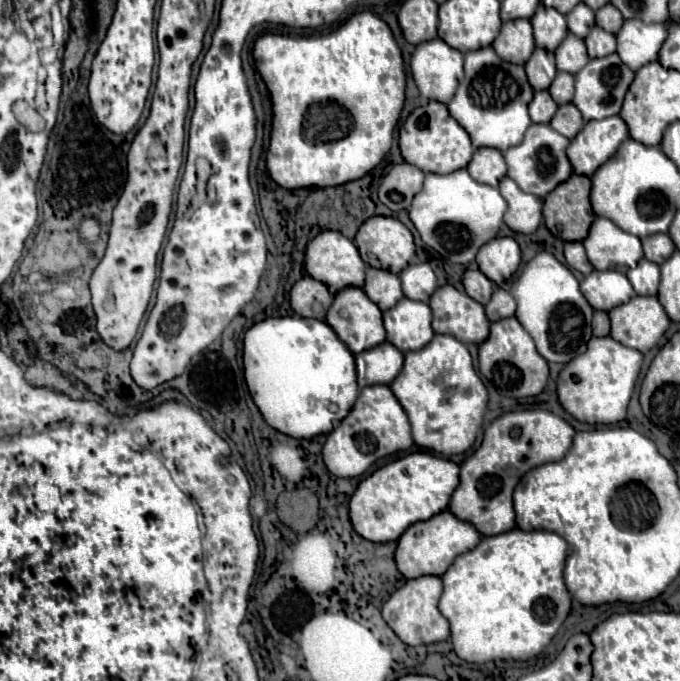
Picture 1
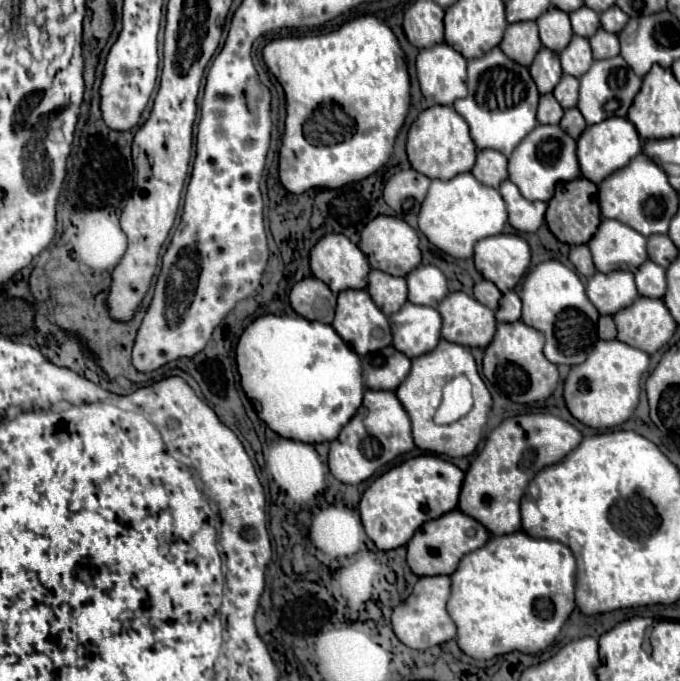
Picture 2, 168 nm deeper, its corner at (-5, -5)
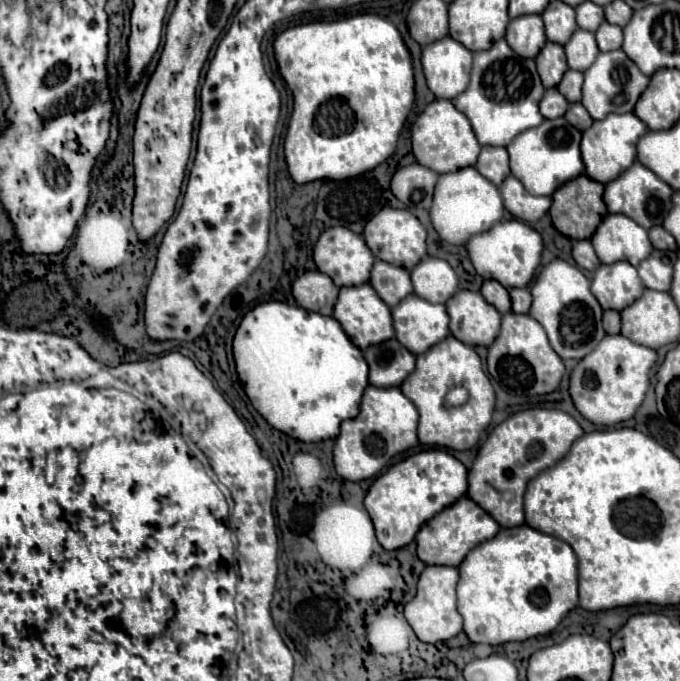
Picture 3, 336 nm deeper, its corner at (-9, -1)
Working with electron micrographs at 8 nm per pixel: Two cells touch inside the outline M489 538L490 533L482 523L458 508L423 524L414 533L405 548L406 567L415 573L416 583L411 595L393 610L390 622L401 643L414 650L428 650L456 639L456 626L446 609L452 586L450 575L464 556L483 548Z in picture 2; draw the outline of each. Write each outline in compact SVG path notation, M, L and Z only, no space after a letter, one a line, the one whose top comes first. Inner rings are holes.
M458 508L443 516L429 521L414 533L413 538L406 543L406 567L411 567L413 577L448 575L458 568L464 556L483 548L490 538L487 528L477 519L469 517Z
M448 575L416 578L411 595L395 607L391 617L393 632L401 643L414 650L428 650L456 639L456 626L446 609L451 586Z

